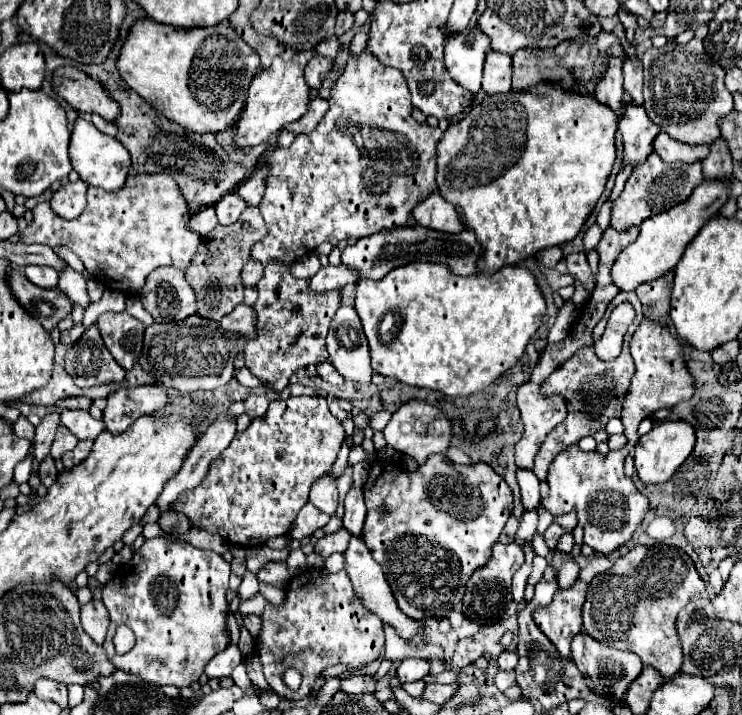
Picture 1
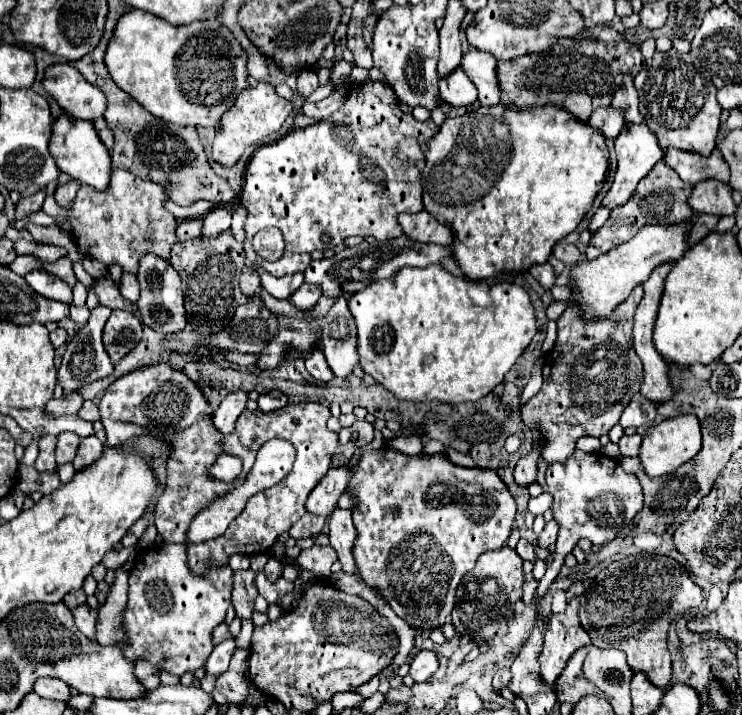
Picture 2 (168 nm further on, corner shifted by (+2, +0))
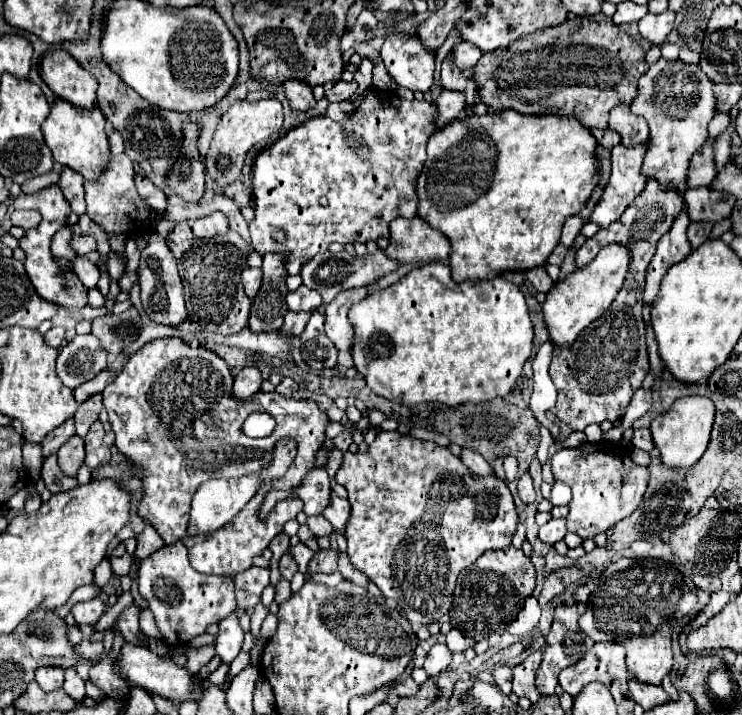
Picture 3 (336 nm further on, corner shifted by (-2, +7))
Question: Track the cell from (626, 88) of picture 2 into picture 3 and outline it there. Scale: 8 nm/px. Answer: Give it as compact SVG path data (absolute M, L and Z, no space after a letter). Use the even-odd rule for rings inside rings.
M621 105L613 109L609 117L609 129L621 135L621 145L641 145L649 139L649 127L645 125L643 117L633 117L631 109L627 105Z

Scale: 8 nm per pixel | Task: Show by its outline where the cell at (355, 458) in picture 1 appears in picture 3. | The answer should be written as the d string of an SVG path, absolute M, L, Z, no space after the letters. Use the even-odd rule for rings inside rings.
M311 469L301 485L293 487L289 491L295 497L301 497L303 501L303 513L307 517L311 515L321 515L325 505L329 503L329 493L331 493L331 483L329 483L329 475L325 469Z

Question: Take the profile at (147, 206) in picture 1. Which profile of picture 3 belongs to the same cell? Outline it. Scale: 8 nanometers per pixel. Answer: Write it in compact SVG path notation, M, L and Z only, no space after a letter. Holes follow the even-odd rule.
M125 153L111 157L107 169L99 175L99 179L85 181L85 201L87 201L87 215L111 235L109 241L113 253L125 254L125 233L131 233L131 221L147 221L151 213L151 209L145 205L145 201L141 201L139 193L135 191L133 165Z

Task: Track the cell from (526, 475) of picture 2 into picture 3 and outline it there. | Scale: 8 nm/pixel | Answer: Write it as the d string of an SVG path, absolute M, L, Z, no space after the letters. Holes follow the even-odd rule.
M525 473L523 477L519 477L517 491L519 491L519 497L521 497L521 501L525 505L535 503L535 489L533 489L533 481L531 481L531 475L529 473Z

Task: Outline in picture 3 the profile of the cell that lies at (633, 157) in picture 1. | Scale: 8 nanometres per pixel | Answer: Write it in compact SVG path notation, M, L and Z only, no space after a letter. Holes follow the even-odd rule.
M617 145L611 149L611 177L603 195L593 209L589 221L605 229L613 221L617 221L627 205L645 189L645 177L641 177L641 161L645 155L645 145L637 145L637 149L625 149Z

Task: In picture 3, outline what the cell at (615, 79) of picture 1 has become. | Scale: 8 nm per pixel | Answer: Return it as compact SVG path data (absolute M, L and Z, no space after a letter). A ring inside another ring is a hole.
M593 129L593 137L597 139L597 145L603 147L603 149L613 149L617 143L621 143L621 137L617 137L617 133L613 133L611 129L607 131L599 131L599 129Z

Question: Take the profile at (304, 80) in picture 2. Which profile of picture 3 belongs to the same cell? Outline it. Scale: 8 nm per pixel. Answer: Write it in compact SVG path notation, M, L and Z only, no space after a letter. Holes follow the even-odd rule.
M285 81L283 91L289 101L291 111L309 111L317 105L317 101L313 97L313 89L301 85L299 81Z

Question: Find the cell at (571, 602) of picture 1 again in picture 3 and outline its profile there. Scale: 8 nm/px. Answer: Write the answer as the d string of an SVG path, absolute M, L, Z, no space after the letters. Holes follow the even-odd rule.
M571 603L571 605L559 605L555 609L555 619L553 619L553 625L551 625L551 631L547 635L547 645L545 645L545 651L543 651L543 663L537 671L537 679L535 679L535 685L537 685L537 691L541 695L555 695L555 689L557 689L557 677L559 677L559 671L573 665L575 661L581 661L581 657L587 653L587 649L591 649L595 643L591 637L587 637L581 629L579 629L579 623L577 619L585 613L585 605L583 603Z

